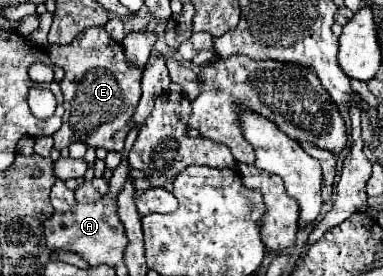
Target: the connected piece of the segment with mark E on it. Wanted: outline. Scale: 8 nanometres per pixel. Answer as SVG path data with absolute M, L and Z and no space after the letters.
M97 26L85 30L83 36L75 38L71 44L51 44L47 46L49 60L65 70L61 90L65 96L63 126L53 134L55 148L63 150L71 142L85 142L93 148L101 146L105 150L123 152L123 142L133 122L131 116L141 98L141 68L129 66L123 46L109 38L109 34Z

